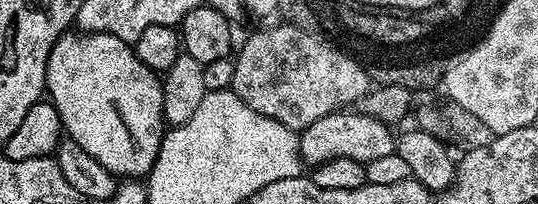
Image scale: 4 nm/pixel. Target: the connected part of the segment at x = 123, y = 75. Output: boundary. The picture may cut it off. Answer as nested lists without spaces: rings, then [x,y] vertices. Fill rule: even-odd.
[[[66,31],[62,33],[59,40],[55,43],[55,47],[51,51],[51,55],[45,64],[45,87],[47,90],[47,97],[48,100],[53,102],[55,111],[59,111],[62,130],[64,130],[69,139],[77,143],[79,147],[83,147],[83,150],[87,151],[92,159],[101,163],[103,167],[117,179],[145,179],[148,178],[149,172],[153,169],[155,159],[159,155],[161,138],[167,129],[164,117],[164,91],[162,89],[162,82],[162,78],[158,76],[158,74],[146,67],[146,65],[137,58],[137,50],[130,42],[119,39],[110,33]]]

